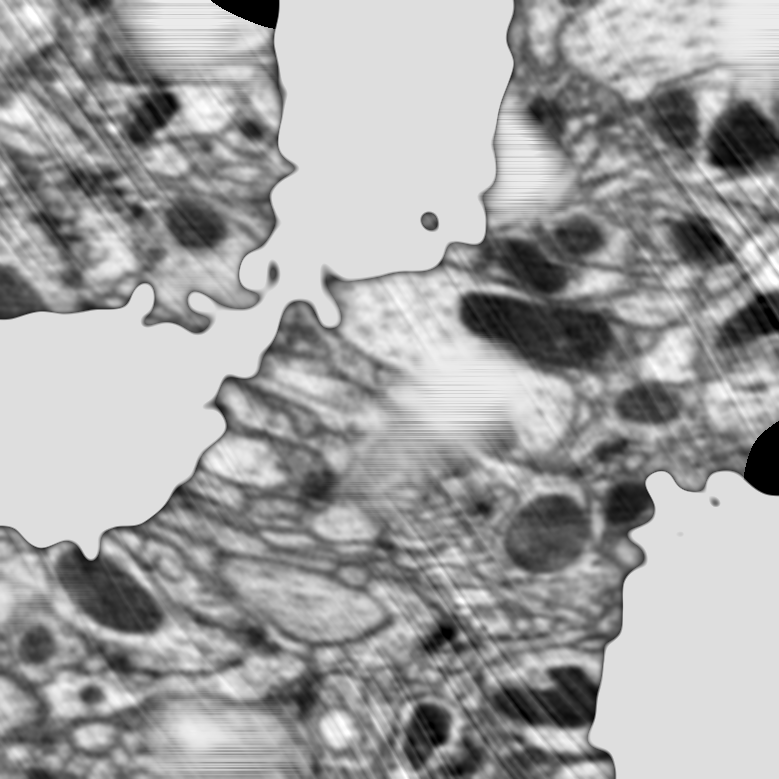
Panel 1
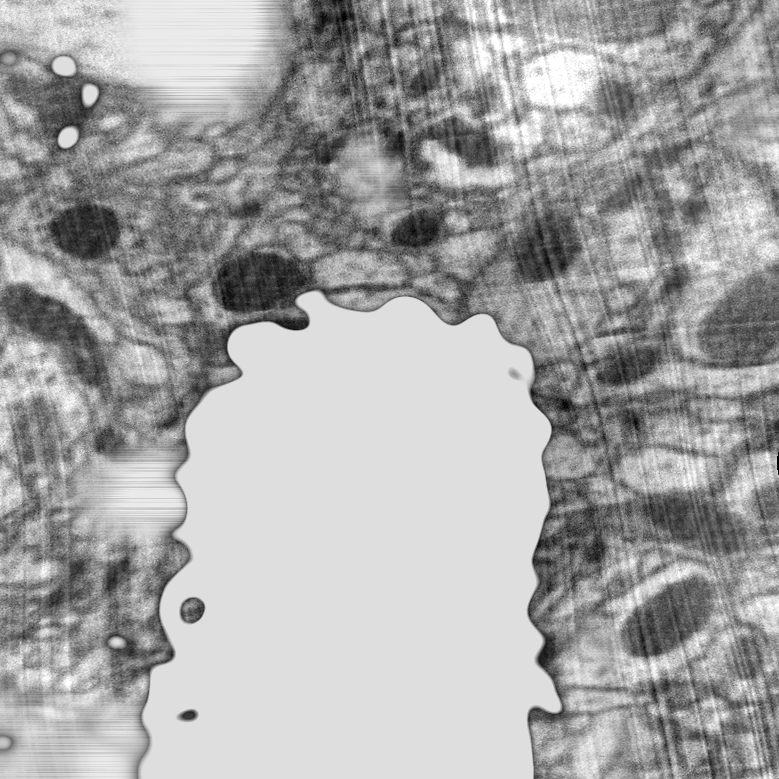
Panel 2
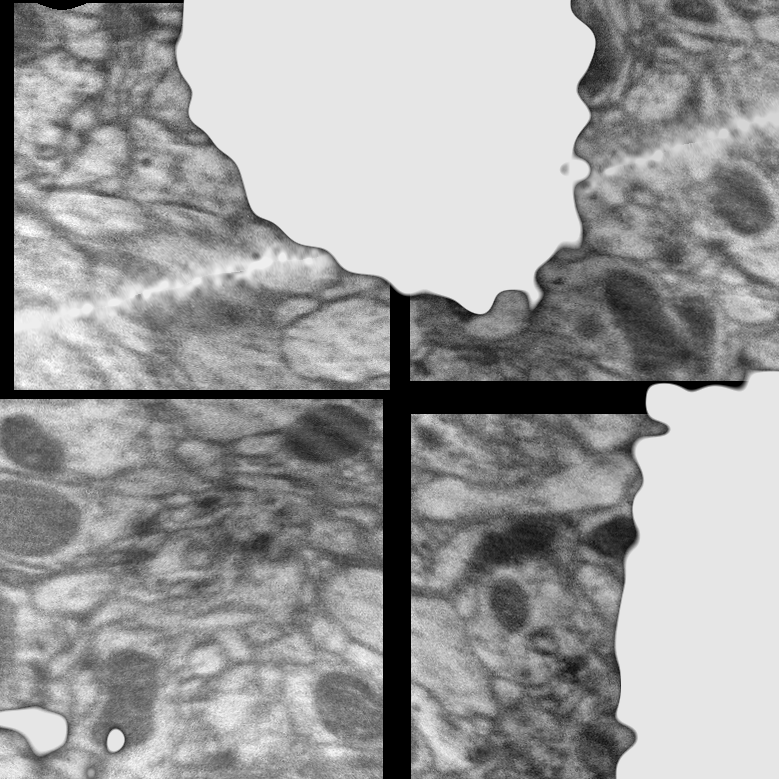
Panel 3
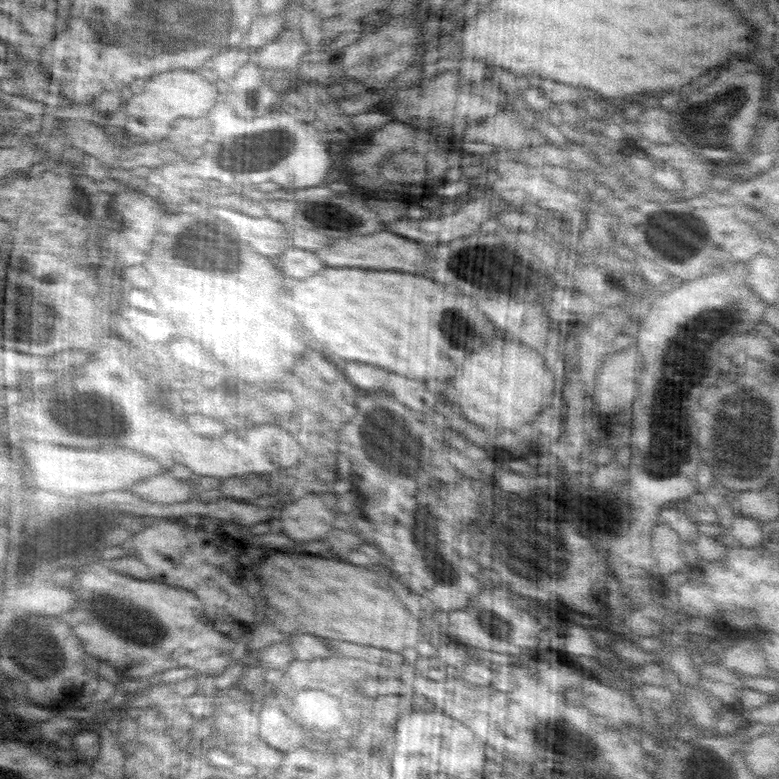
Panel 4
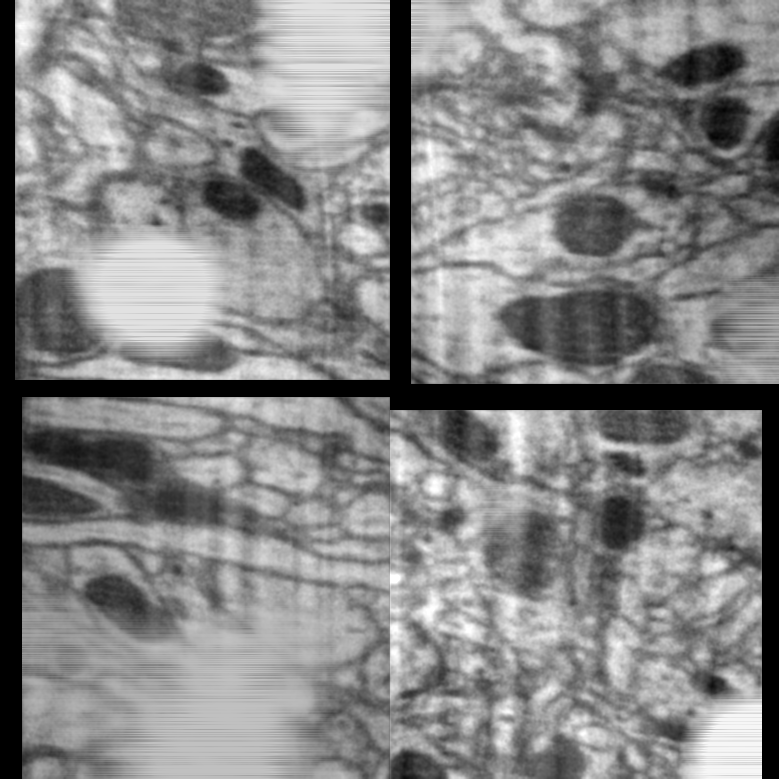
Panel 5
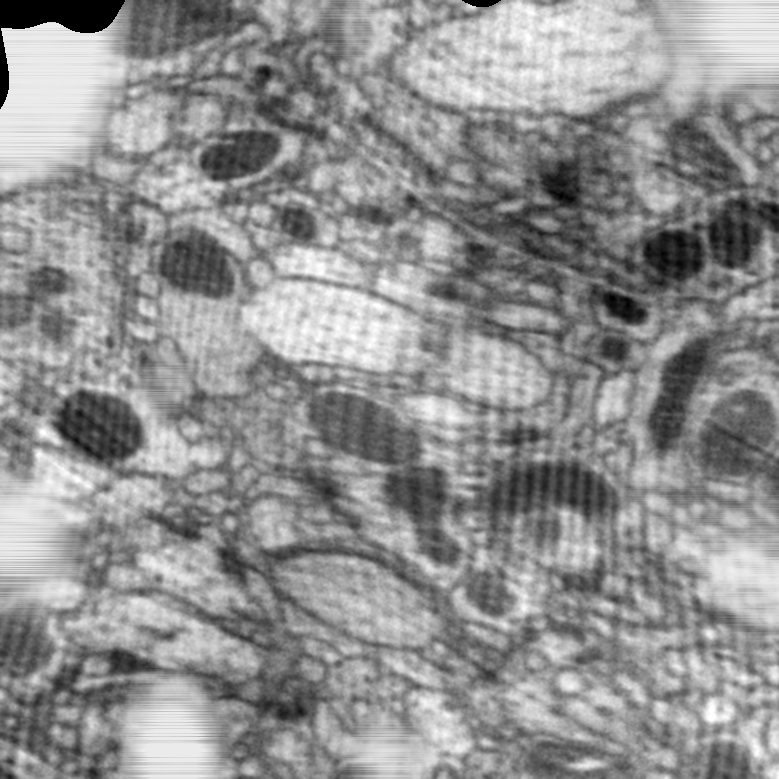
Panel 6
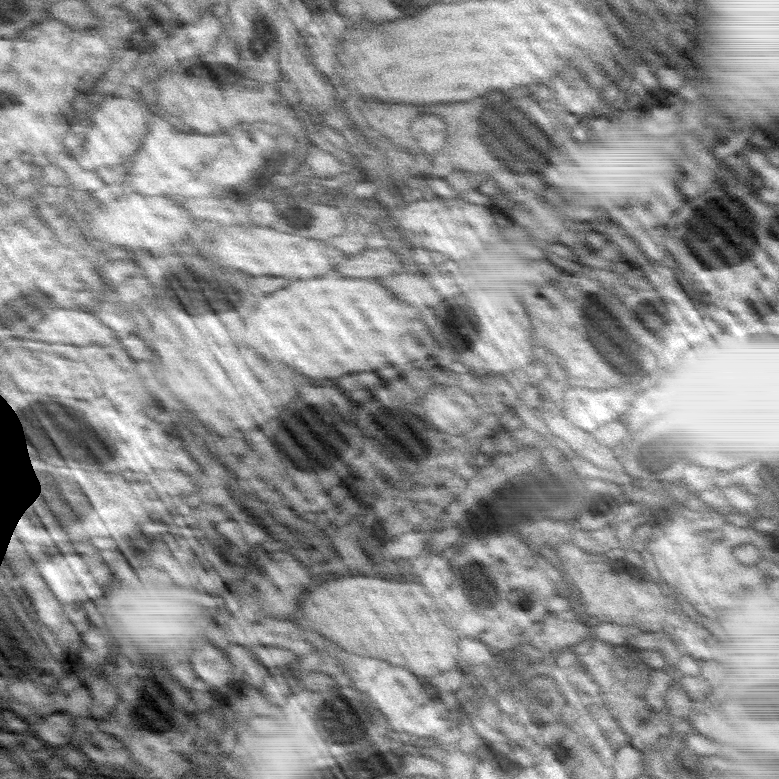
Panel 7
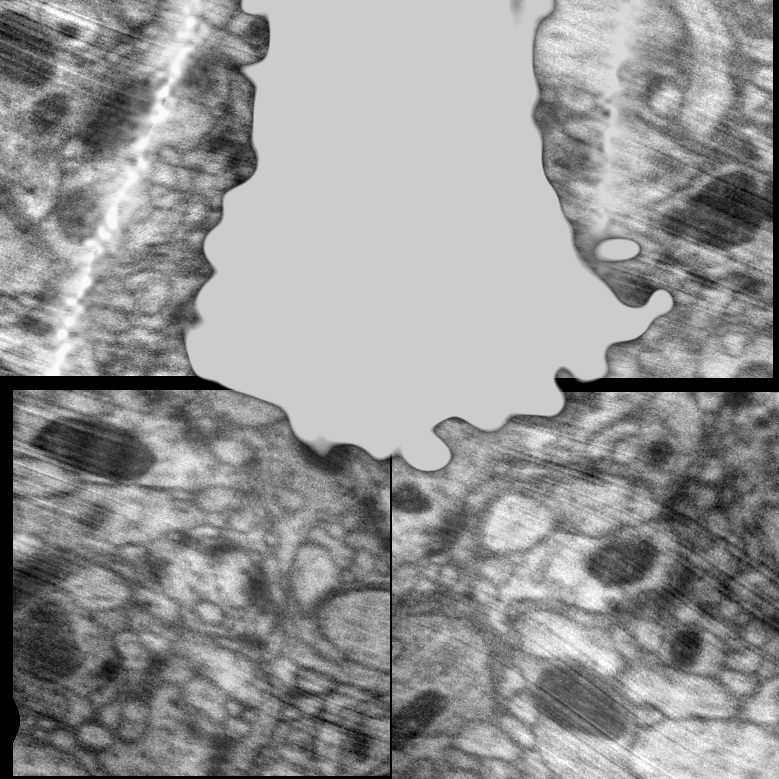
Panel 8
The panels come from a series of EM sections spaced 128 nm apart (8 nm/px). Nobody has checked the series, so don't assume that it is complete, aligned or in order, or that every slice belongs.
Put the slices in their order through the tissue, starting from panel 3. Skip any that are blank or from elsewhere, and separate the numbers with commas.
3, 7, 8, 6, 4, 2, 1, 5

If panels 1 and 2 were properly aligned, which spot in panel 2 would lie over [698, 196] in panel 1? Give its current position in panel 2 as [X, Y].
[69, 185]

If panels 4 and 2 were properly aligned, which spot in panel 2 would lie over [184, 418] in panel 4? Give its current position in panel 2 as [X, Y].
[602, 427]

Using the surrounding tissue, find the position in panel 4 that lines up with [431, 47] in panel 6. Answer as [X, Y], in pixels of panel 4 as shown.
[462, 21]

